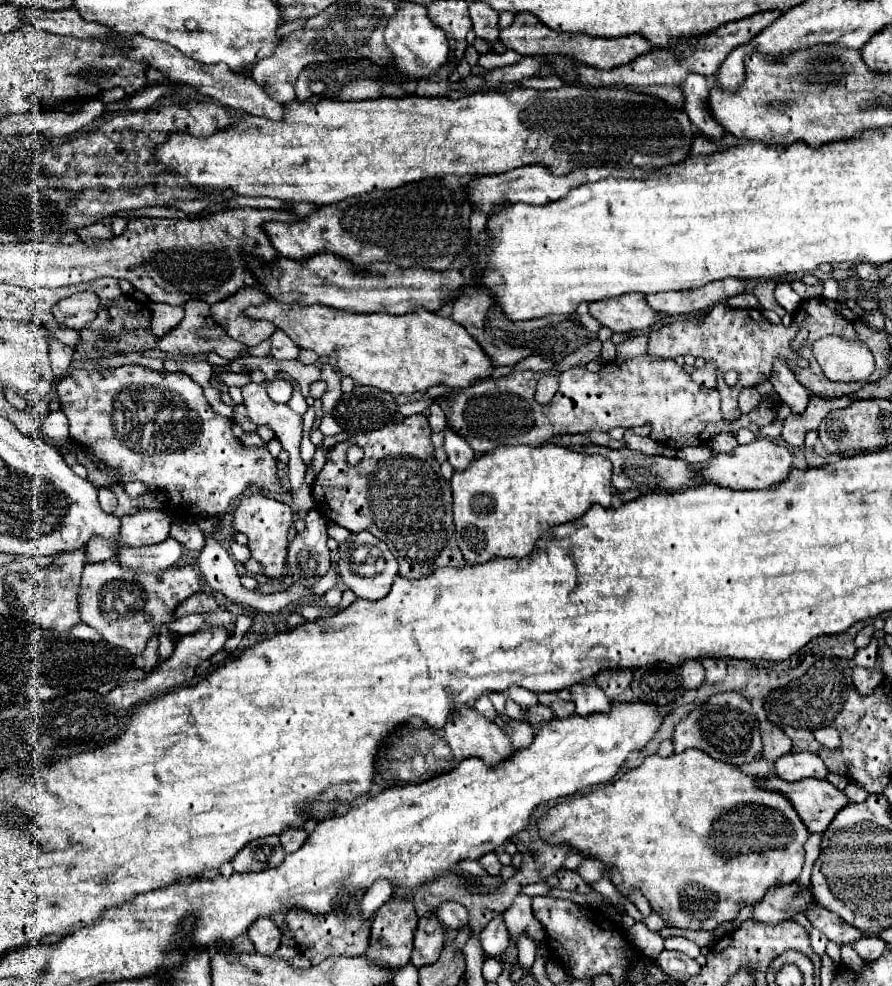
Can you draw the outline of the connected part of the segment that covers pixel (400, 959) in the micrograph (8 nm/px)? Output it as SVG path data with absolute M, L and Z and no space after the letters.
M391 898L387 904L383 904L375 914L375 920L371 924L371 938L369 938L369 948L365 952L365 956L373 962L377 962L383 968L389 970L397 970L401 966L405 966L411 958L411 950L413 950L413 932L417 926L417 916L415 916L415 908L409 900L405 898Z

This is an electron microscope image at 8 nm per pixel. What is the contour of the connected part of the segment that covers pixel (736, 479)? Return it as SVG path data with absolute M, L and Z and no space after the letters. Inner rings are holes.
M757 438L751 444L737 446L729 454L715 454L707 468L701 470L705 482L713 482L719 486L729 486L737 490L753 490L753 488L769 488L773 484L785 482L793 468L793 454L785 446L777 446L771 440Z

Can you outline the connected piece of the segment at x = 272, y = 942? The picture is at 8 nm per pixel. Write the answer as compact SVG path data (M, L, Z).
M259 918L259 922L253 922L247 932L249 940L255 944L255 950L265 956L273 956L279 950L281 932L269 918Z

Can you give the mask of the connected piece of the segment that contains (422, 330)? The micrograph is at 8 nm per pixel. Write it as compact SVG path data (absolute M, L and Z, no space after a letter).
M269 298L265 304L249 306L243 314L273 322L299 348L313 350L319 356L333 356L341 374L351 376L355 384L375 386L391 394L409 396L441 382L451 388L467 388L475 378L485 378L493 372L491 360L461 324L427 310L403 316L381 312L351 314L321 304L283 304Z

